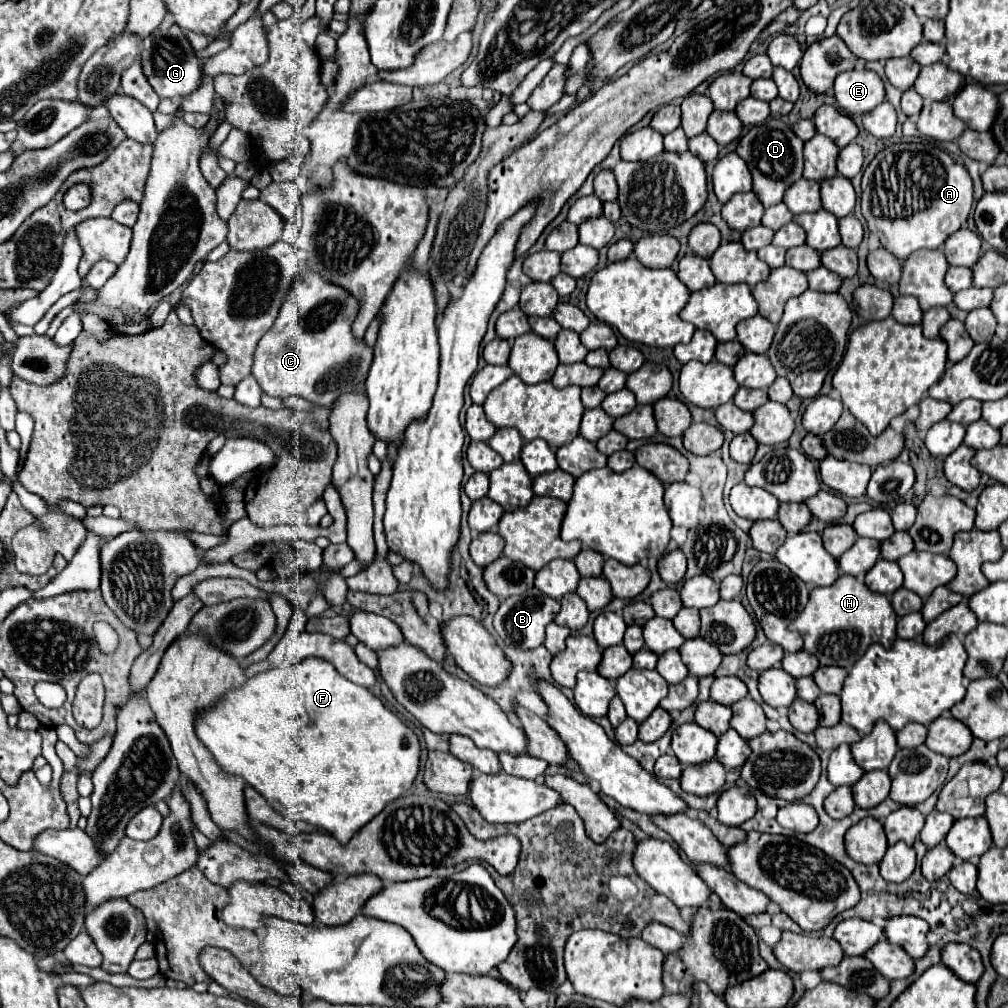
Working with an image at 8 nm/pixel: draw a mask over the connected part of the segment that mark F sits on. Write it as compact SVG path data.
M305 659L305 663L297 663L297 665L289 665L289 667L275 667L275 669L267 669L263 673L253 675L245 685L229 691L229 695L225 695L213 707L207 707L203 713L197 713L197 735L205 743L205 747L213 753L215 761L221 765L221 769L225 773L243 777L248 785L255 787L269 801L269 805L277 813L281 813L283 817L287 817L291 821L305 821L305 823L317 825L321 829L329 831L331 835L337 835L337 839L341 843L347 843L389 801L401 797L411 787L411 783L415 781L417 771L419 771L421 747L419 747L415 733L409 727L405 727L399 721L399 717L395 717L369 689L355 685L349 679L345 679L343 675L339 675L331 667L331 663L325 663L325 659Z

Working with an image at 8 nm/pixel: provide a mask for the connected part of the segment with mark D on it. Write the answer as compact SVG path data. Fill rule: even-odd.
M769 117L765 123L751 127L739 141L737 153L749 165L749 171L753 175L753 193L761 199L763 207L781 203L791 183L803 177L803 141L781 117Z

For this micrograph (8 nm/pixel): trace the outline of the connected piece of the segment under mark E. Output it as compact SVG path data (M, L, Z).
M853 69L835 79L835 99L849 115L863 115L885 101L881 77L869 69Z

